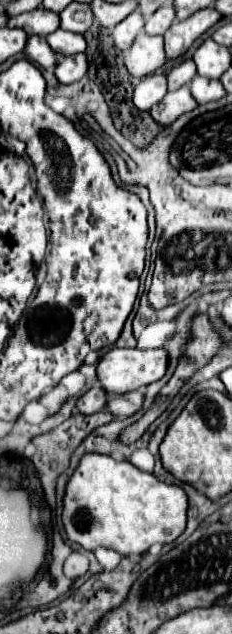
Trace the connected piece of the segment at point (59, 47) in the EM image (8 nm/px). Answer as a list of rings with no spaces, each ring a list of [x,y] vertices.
[[[63,29],[53,31],[53,33],[47,35],[45,39],[47,39],[49,47],[51,47],[55,53],[61,53],[61,55],[83,53],[85,47],[87,47],[83,35],[79,35],[79,33],[69,33],[69,31],[63,31]]]

